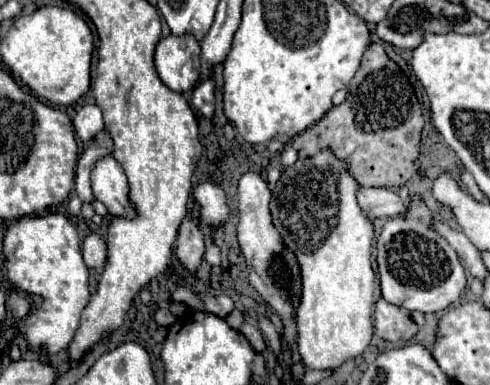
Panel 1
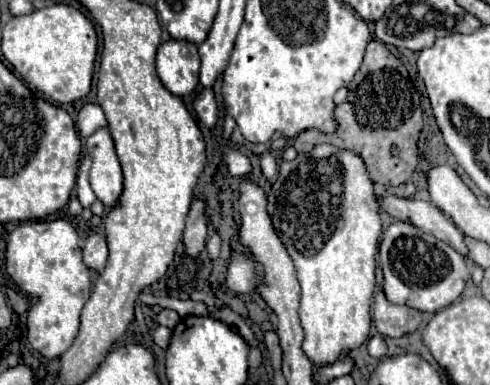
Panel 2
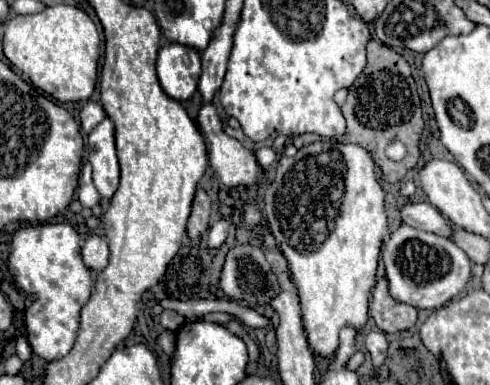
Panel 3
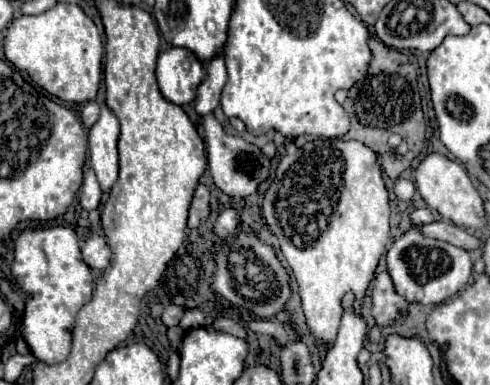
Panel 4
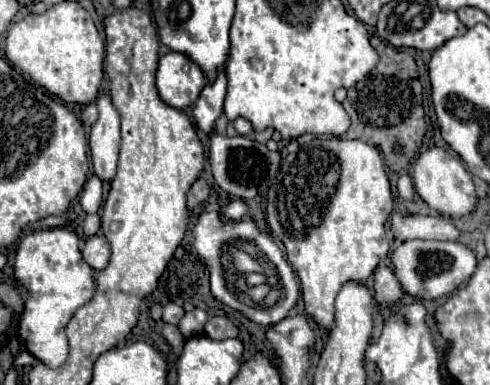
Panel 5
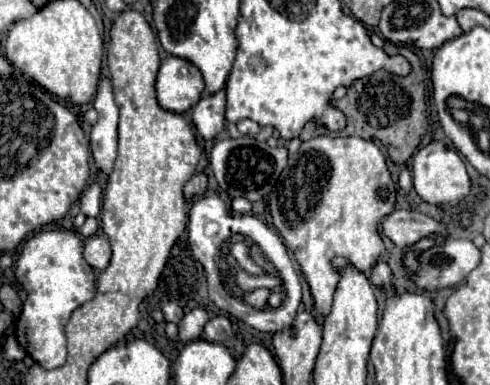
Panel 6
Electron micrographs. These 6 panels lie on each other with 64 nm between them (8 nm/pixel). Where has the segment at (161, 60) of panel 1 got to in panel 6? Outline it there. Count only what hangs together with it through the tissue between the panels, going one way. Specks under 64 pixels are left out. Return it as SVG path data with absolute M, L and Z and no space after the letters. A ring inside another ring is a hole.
M168 56L162 60L156 78L156 98L164 110L184 114L198 104L202 94L204 78L194 64L178 56Z

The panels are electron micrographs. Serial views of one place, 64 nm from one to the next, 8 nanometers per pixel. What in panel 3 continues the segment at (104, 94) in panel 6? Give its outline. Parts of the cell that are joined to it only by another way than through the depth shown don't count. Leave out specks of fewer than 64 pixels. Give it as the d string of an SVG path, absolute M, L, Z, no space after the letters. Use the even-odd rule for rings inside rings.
M108 116L88 134L88 150L94 184L102 198L112 198L120 182L120 168L114 146L114 122Z

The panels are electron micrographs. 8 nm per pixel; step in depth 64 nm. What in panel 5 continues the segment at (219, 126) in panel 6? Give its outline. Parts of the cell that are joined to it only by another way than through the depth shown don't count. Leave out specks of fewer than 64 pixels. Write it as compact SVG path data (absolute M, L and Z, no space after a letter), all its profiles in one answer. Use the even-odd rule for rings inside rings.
M222 72L216 78L216 84L206 84L198 102L194 104L194 120L198 124L198 128L206 134L212 134L216 128L216 120L222 114L222 104L224 104L224 96L226 96L226 74Z

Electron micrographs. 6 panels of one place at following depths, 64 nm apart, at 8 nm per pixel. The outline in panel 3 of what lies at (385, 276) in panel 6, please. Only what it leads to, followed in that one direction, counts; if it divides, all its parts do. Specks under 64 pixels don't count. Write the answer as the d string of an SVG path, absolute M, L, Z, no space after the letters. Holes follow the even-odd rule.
M378 278L374 292L372 292L372 304L370 304L370 316L376 320L376 326L384 332L402 332L416 322L416 308L396 302L388 292L388 280Z

